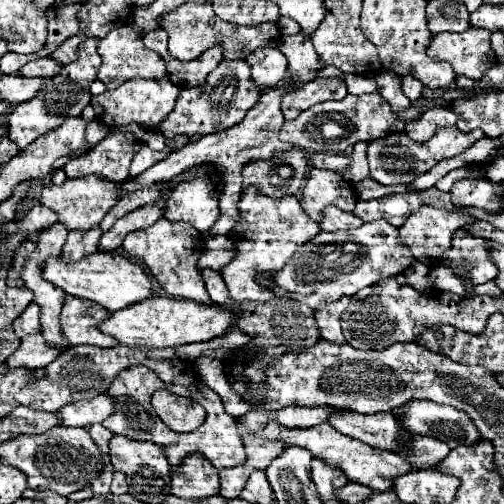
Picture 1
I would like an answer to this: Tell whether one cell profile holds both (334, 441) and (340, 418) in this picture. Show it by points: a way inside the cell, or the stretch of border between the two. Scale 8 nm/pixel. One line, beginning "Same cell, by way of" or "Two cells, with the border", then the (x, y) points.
Two cells, with the border (328, 422), (337, 431), (349, 437), (354, 437), (377, 449), (394, 452)

